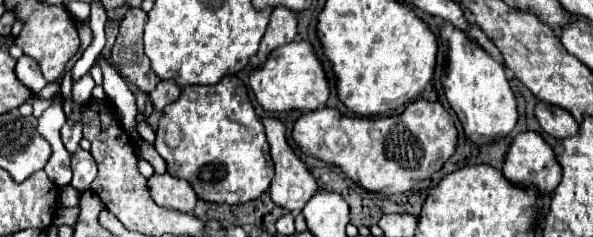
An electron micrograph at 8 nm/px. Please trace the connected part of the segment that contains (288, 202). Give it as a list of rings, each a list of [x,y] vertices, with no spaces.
[[[272,115],[262,117],[262,125],[266,129],[266,139],[268,139],[268,145],[270,145],[270,155],[272,155],[274,167],[276,167],[276,175],[272,179],[272,185],[270,185],[270,197],[272,197],[274,203],[282,205],[288,211],[294,211],[294,209],[300,211],[304,207],[304,203],[314,195],[314,191],[318,191],[316,179],[308,171],[306,163],[290,147],[288,139],[286,139],[286,125],[278,117],[272,117]]]

